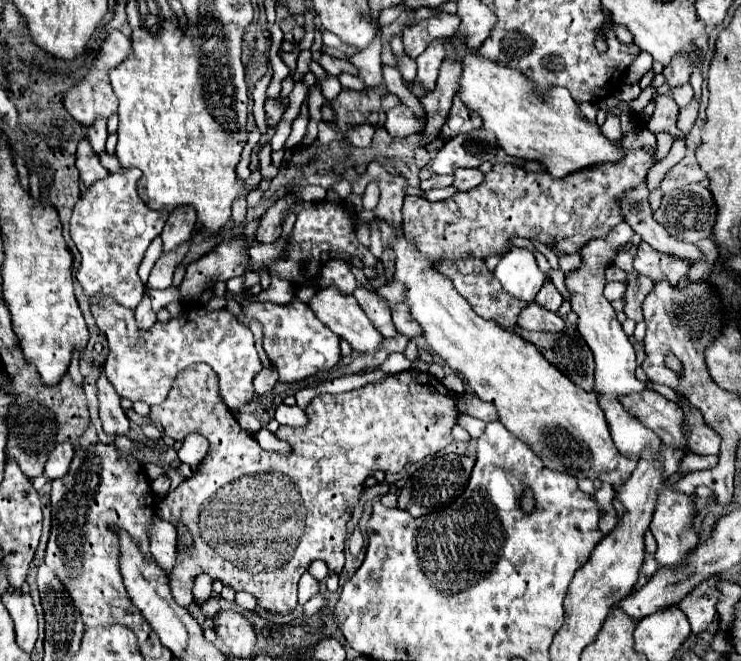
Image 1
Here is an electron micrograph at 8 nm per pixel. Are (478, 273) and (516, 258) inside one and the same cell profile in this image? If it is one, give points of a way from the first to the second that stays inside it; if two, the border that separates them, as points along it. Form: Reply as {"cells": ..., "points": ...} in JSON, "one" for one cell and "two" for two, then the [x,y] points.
{"cells":"two","points":[[494,271],[495,277],[500,281],[502,288],[507,293],[510,293],[510,296],[522,299],[528,304]]}

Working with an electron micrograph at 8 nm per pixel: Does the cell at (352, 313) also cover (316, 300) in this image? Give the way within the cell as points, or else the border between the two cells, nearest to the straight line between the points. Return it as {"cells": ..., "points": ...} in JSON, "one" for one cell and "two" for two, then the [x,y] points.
{"cells":"one","points":[[335,309]]}

